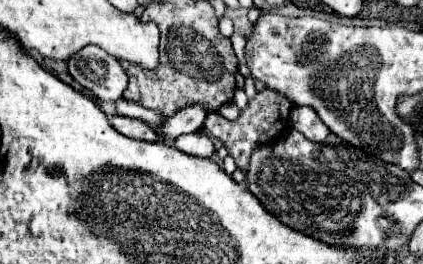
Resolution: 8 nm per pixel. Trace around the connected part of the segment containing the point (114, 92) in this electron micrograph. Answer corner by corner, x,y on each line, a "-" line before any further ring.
85,46
69,58
69,74
103,102
115,102
127,88
119,60
97,46

